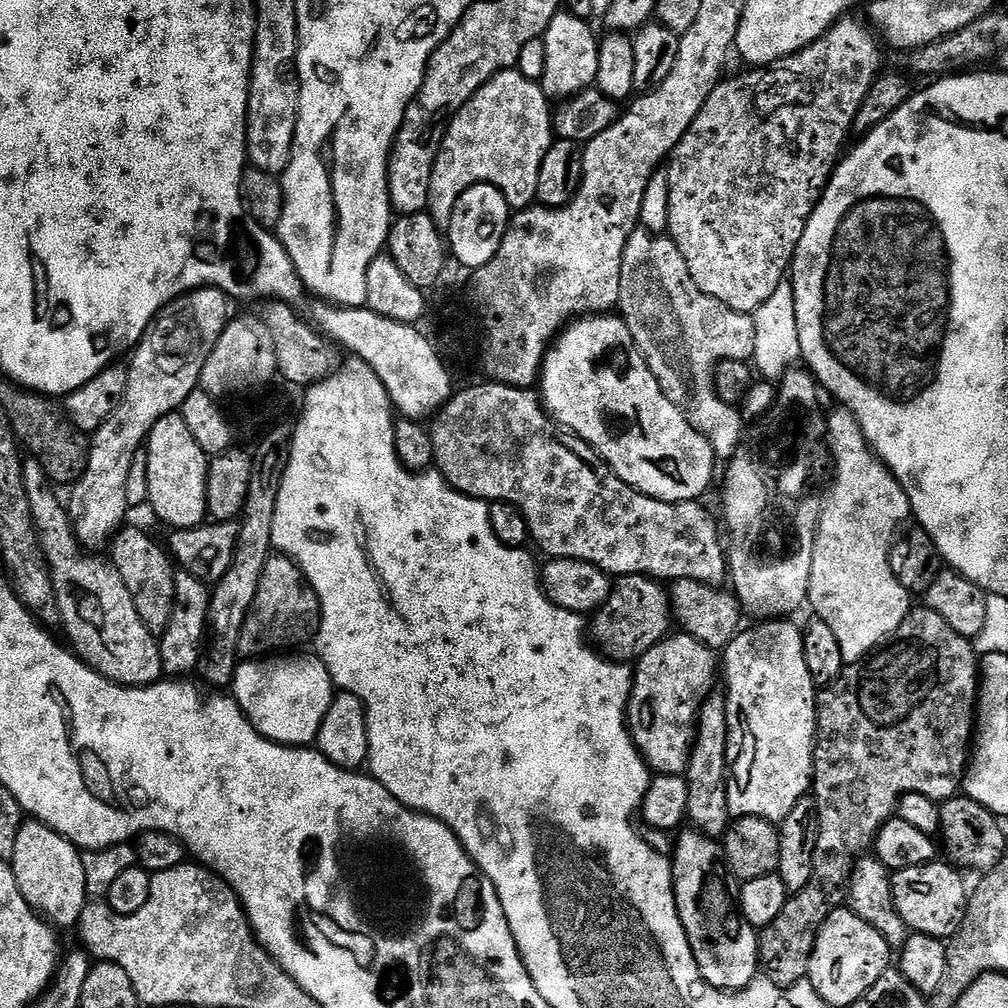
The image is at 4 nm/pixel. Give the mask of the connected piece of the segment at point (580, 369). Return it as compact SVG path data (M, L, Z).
M601 314L599 316L585 316L571 321L564 331L556 337L544 357L544 367L540 370L538 381L538 395L543 403L545 412L560 425L561 429L571 432L579 440L585 440L598 453L600 459L611 468L614 475L622 478L622 482L626 482L642 494L646 494L655 500L677 504L683 500L699 501L701 499L700 495L711 486L712 471L715 470L716 463L718 463L716 453L712 451L707 438L698 430L694 430L694 426L688 423L688 419L684 417L684 411L678 406L674 406L674 402L670 402L670 398L666 398L662 386L658 386L658 378L654 378L650 366L646 366L646 362L634 342L630 330L626 326L626 322L619 315Z

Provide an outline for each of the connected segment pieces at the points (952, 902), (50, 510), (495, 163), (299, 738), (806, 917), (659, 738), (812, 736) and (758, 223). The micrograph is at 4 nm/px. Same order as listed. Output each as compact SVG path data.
M940 863L897 871L892 877L892 897L902 922L906 922L909 930L947 942L966 918L970 888L964 885L963 878L959 876L961 873L951 863Z
M34 459L23 461L24 486L28 495L30 510L36 534L40 539L40 545L44 551L44 557L48 563L48 569L52 571L52 585L60 611L60 623L62 632L68 635L67 643L74 649L89 668L112 680L116 684L129 686L143 686L155 684L165 675L160 657L160 646L157 637L138 618L138 610L134 610L134 598L130 598L130 590L126 590L126 582L122 582L122 574L103 555L93 554L91 551L80 547L76 531L72 528L72 519L68 516L68 509L52 491L53 485L44 475L42 466Z
M516 68L502 71L490 82L484 83L449 122L442 144L439 143L437 147L435 166L432 168L430 188L427 191L426 211L436 226L446 230L458 198L478 184L494 185L514 212L523 211L537 201L538 174L541 172L542 160L554 142L552 106L537 81L524 77Z
M272 654L267 658L250 659L237 663L236 676L232 680L231 695L244 711L259 732L276 744L289 746L308 746L315 741L322 718L326 718L326 710L330 710L330 702L334 695L332 675L320 661L319 656L294 656L298 654Z
M809 886L795 898L789 899L787 904L782 906L781 913L762 928L758 936L760 968L763 975L764 972L768 975L767 983L775 984L777 988L783 990L794 987L799 980L807 977L812 947L816 944L816 931L825 911L823 908L823 894L816 889L816 886Z
M669 634L658 646L635 661L632 693L628 699L628 731L645 764L657 776L684 776L696 743L700 708L718 684L718 656L711 648L687 634Z
M777 619L770 620L767 622L756 622L751 626L753 628L745 627L741 632L734 638L728 647L723 649L722 652L722 684L728 687L726 689L727 704L725 706L725 712L728 715L728 766L727 766L727 791L728 791L728 810L732 818L739 818L741 816L753 816L754 818L762 818L763 820L769 820L771 824L779 825L785 818L790 814L790 810L794 810L794 806L798 806L798 802L804 796L809 795L812 787L812 750L816 746L816 697L818 695L818 685L813 682L810 678L810 669L806 667L806 654L804 653L804 634L801 625L798 623L791 624L791 619Z
M848 14L837 20L835 25L829 28L824 36L818 37L809 48L803 48L802 51L795 52L792 56L787 56L767 66L757 67L755 70L748 70L745 76L736 76L733 80L721 79L710 94L710 98L706 98L690 130L686 130L686 134L680 140L680 145L671 154L670 163L666 168L670 190L670 218L667 235L686 258L686 266L696 285L710 298L730 306L730 310L753 314L770 298L778 284L786 279L786 273L792 267L796 247L798 242L802 242L802 234L806 230L809 218L812 217L812 211L820 201L824 189L828 187L833 171L845 151L844 139L847 138L848 132L850 136L853 131L856 115L862 102L866 102L866 94L870 94L870 86L876 81L877 76L881 75L882 65L885 63L885 53L880 52L881 41L877 33L863 19L862 21L855 20L854 17L855 15Z

